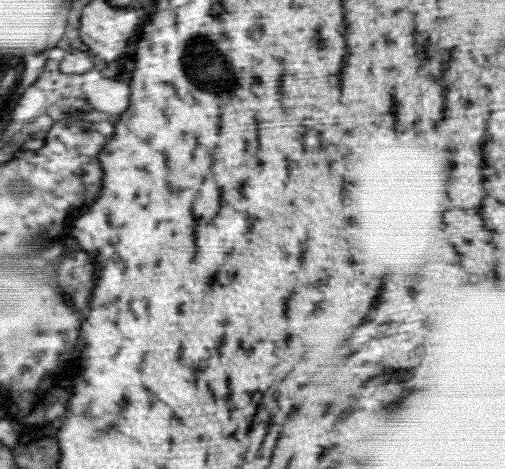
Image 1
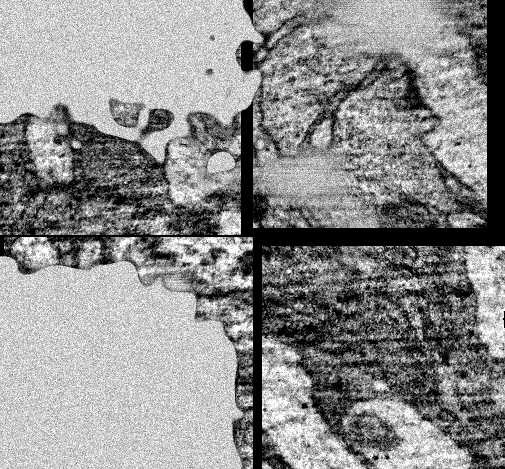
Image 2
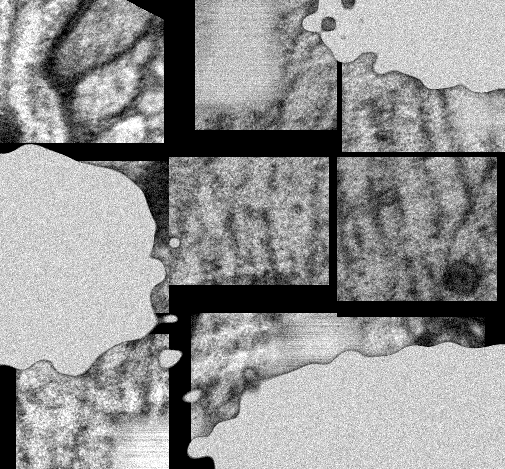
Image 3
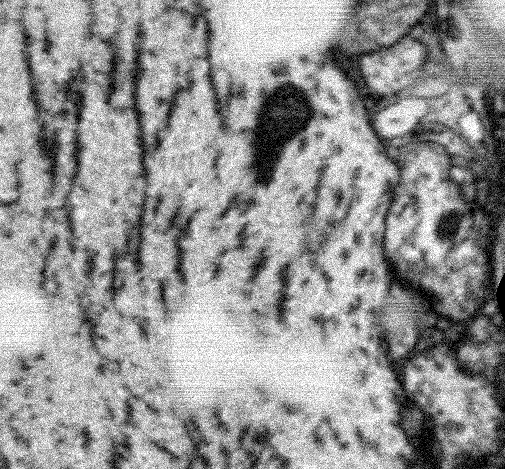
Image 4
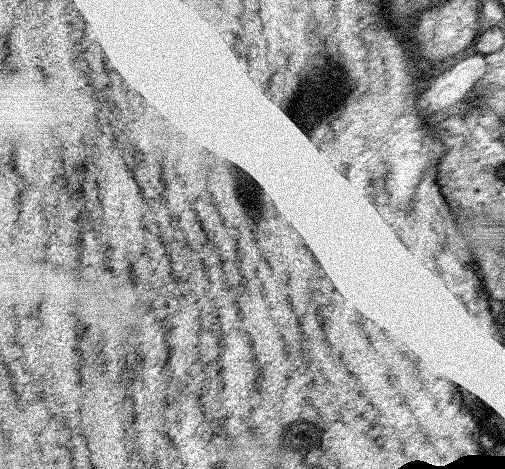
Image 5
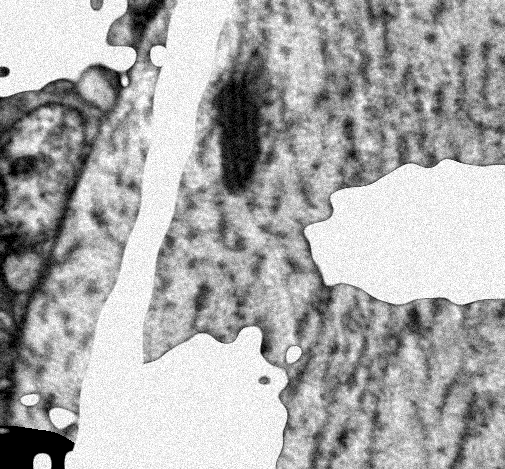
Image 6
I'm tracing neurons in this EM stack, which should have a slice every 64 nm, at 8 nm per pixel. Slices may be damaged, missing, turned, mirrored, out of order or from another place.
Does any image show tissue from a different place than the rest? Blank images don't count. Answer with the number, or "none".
2

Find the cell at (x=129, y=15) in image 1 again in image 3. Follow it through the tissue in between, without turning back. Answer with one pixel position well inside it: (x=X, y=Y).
(x=104, y=91)

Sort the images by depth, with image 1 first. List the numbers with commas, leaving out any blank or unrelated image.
1, 4, 5, 3, 6

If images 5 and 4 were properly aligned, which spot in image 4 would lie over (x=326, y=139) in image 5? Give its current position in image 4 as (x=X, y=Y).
(x=300, y=161)

